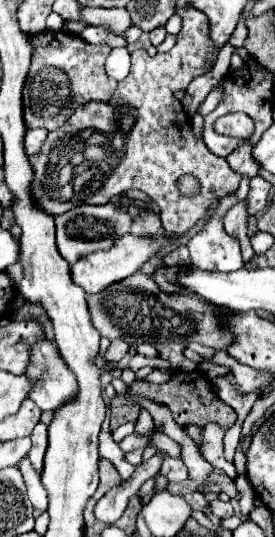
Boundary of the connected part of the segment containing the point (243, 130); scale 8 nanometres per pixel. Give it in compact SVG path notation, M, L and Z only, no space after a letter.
M228 113L216 121L216 131L220 135L230 135L230 137L242 139L242 137L250 137L252 129L254 129L252 119L244 113Z

